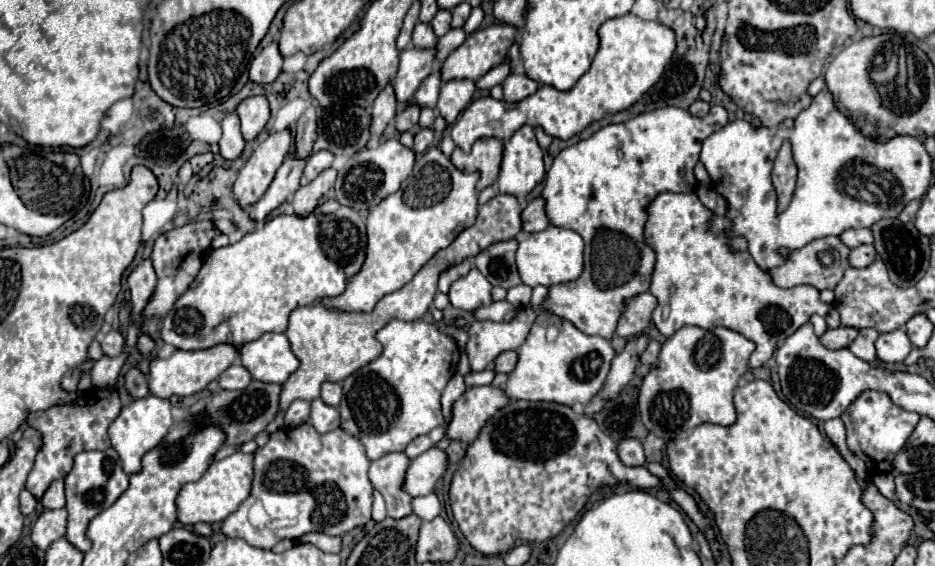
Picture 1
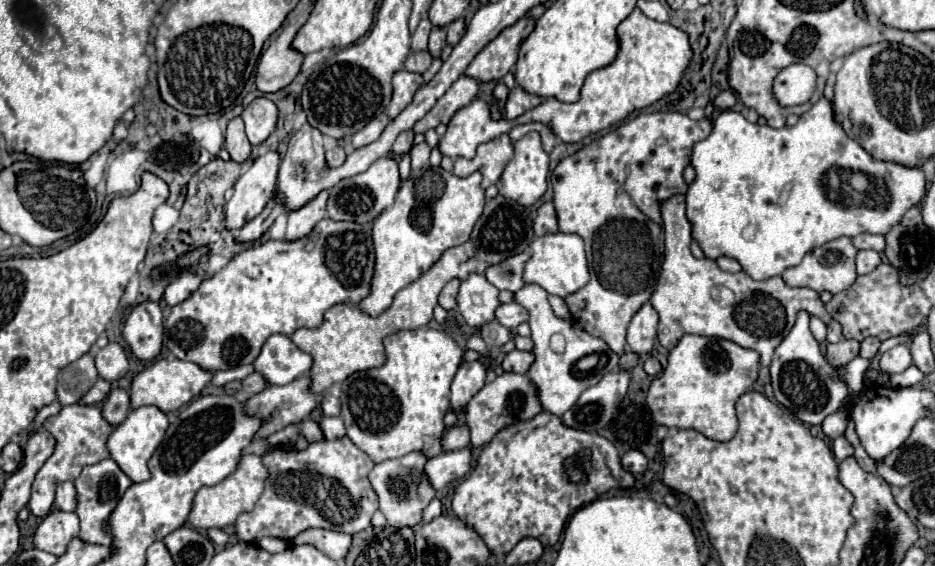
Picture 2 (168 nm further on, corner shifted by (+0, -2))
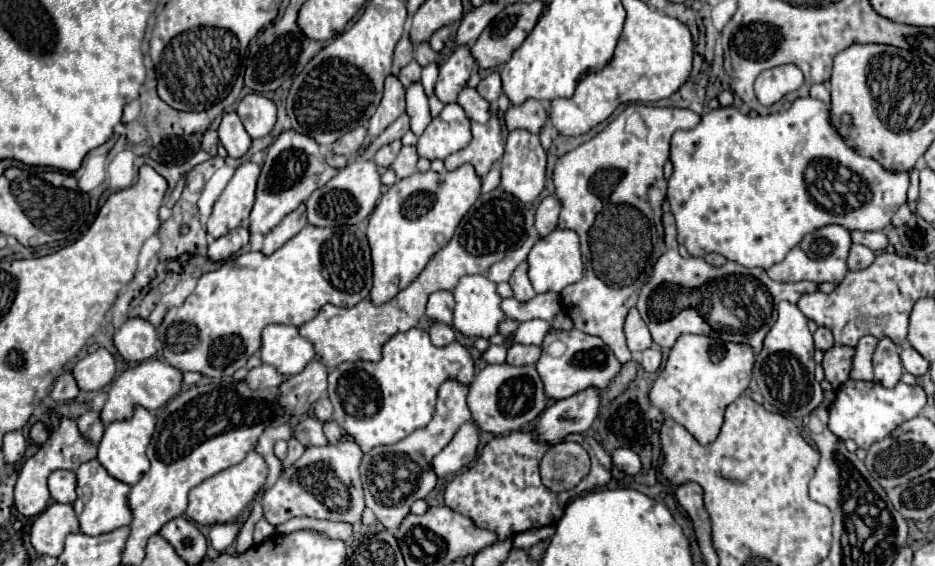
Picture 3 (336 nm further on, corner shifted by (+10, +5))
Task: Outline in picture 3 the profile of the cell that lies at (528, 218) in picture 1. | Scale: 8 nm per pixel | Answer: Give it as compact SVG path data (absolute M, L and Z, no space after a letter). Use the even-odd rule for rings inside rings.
M554 195L540 201L536 209L536 229L540 235L550 235L558 227L560 209L562 209L562 203Z

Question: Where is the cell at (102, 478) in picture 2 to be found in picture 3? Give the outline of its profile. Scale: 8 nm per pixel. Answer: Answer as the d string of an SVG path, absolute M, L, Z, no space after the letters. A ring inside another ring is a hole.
M86 461L78 467L76 471L78 477L78 499L74 503L74 511L78 515L80 521L80 531L86 535L102 535L102 533L110 533L118 527L130 525L132 521L132 511L128 505L128 493L130 487L114 477L110 477L106 473L106 469L96 461Z

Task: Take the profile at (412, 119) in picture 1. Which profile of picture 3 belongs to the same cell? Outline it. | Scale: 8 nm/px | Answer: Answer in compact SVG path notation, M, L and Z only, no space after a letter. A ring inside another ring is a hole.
M392 141L390 145L382 147L382 149L376 153L374 163L376 163L380 169L388 169L388 167L394 163L394 159L396 159L396 155L398 155L400 147L402 147L402 143L400 143L400 141Z

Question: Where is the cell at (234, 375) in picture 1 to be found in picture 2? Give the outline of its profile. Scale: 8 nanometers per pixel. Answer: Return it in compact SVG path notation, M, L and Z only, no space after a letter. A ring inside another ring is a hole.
M252 372L242 380L242 390L246 394L256 394L256 392L262 392L264 388L266 388L266 380L258 372Z

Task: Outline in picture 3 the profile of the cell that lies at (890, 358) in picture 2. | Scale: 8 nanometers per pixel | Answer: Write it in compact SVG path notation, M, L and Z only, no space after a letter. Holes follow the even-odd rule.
M880 339L874 353L874 381L882 387L894 387L904 375L898 347L890 339Z

